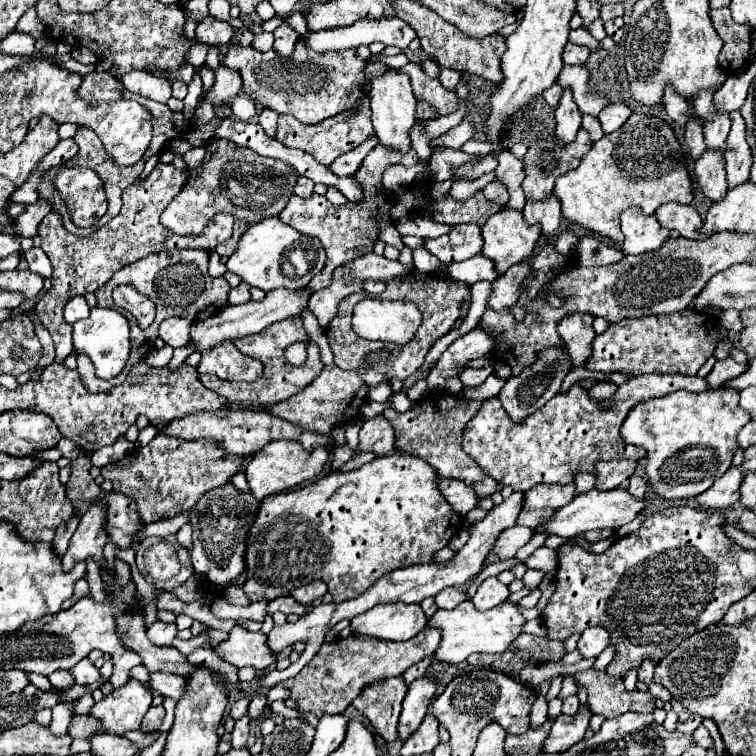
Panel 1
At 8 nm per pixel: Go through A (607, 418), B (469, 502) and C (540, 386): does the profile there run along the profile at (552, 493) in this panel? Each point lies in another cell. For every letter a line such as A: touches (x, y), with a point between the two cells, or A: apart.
A: touches (549, 484)
B: apart
C: apart

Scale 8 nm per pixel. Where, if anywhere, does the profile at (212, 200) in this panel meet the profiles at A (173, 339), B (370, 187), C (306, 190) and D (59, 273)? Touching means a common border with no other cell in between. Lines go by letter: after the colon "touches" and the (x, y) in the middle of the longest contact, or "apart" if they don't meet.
A: apart
B: touches (285, 205)
C: touches (295, 184)
D: touches (205, 224)

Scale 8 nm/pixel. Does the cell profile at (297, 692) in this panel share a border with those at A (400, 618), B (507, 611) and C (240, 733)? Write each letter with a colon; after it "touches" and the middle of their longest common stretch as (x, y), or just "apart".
A: touches (387, 640)
B: touches (440, 637)
C: apart

